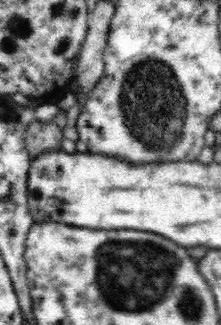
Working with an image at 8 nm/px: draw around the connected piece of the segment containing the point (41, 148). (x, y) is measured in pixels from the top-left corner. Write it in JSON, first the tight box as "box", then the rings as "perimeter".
{"box":[25,118,63,159],"perimeter":[[[35,118],[35,121],[25,127],[26,149],[32,159],[49,150],[62,150],[63,138],[61,128],[53,122],[41,123]]]}

